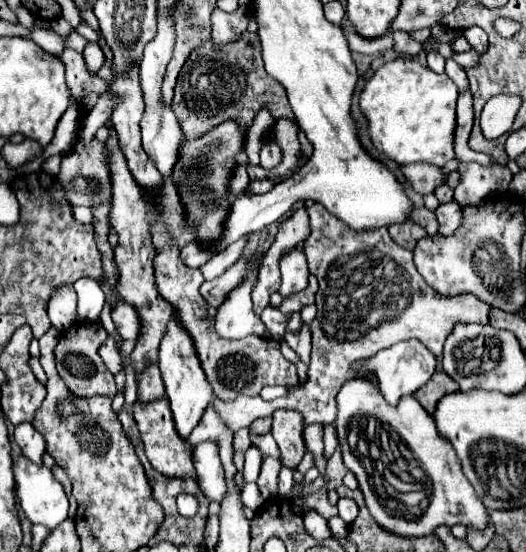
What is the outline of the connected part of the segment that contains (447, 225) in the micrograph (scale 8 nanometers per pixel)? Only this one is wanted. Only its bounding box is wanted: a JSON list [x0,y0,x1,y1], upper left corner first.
[435,201,463,235]

